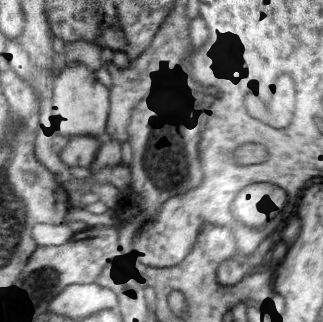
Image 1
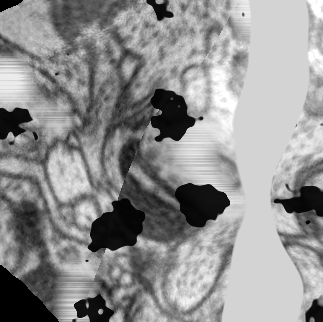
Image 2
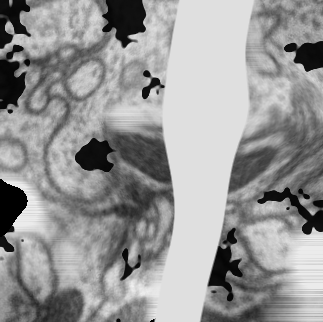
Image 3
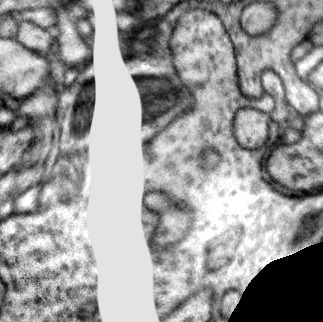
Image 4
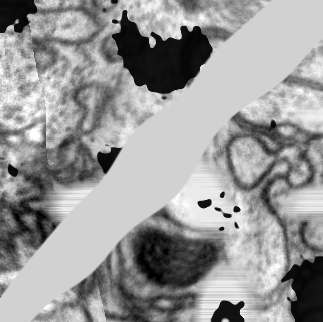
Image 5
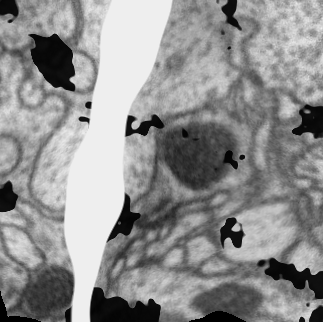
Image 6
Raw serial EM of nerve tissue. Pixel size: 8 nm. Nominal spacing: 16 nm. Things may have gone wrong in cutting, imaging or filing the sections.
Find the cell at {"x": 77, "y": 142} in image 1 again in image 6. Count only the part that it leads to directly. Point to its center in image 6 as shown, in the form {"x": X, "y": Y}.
{"x": 201, "y": 251}

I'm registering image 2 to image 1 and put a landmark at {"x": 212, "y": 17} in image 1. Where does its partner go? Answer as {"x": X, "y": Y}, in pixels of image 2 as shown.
{"x": 137, "y": 45}

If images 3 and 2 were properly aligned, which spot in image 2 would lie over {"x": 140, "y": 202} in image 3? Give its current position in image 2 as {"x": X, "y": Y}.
{"x": 138, "y": 266}

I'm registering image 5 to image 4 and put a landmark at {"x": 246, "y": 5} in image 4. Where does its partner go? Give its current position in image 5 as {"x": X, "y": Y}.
{"x": 321, "y": 249}

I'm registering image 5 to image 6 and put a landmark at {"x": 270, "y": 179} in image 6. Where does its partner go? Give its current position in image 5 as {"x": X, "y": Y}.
{"x": 112, "y": 295}

